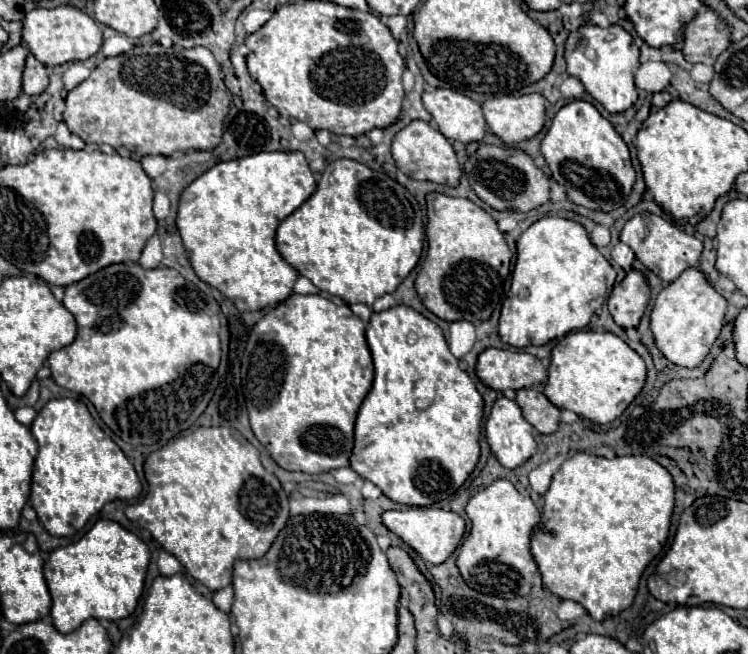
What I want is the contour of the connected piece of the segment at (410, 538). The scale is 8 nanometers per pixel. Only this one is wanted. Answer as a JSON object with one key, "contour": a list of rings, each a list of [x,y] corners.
{"contour":[[[403,508],[403,510],[387,510],[383,514],[383,524],[397,536],[401,536],[413,550],[419,552],[419,556],[425,562],[441,564],[445,562],[453,550],[459,546],[463,534],[465,534],[465,520],[451,510],[439,510],[439,508]]]}

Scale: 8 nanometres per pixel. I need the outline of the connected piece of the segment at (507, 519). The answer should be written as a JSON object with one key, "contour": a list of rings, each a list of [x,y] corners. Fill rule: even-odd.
{"contour":[[[495,480],[491,486],[477,492],[467,502],[465,510],[473,524],[469,538],[461,544],[457,556],[457,566],[465,582],[473,590],[493,596],[527,596],[531,578],[537,572],[529,542],[531,532],[541,518],[533,500],[519,494],[509,480]]]}

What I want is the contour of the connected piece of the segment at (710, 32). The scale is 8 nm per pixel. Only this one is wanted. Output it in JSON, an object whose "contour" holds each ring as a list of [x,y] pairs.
{"contour":[[[703,8],[687,26],[683,56],[687,62],[715,64],[717,56],[731,44],[731,28],[711,8]]]}

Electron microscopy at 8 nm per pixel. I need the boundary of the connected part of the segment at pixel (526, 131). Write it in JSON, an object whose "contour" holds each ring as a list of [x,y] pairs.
{"contour":[[[499,94],[483,104],[483,116],[505,144],[533,138],[545,124],[545,98],[541,94]]]}

